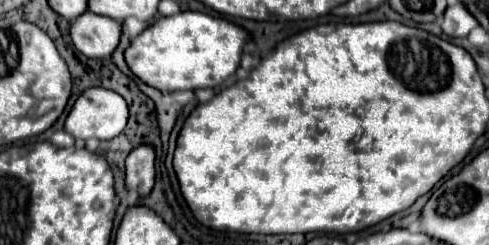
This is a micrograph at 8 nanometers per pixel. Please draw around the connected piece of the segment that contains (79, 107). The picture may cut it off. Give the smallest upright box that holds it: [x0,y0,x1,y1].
[64,88,128,140]

